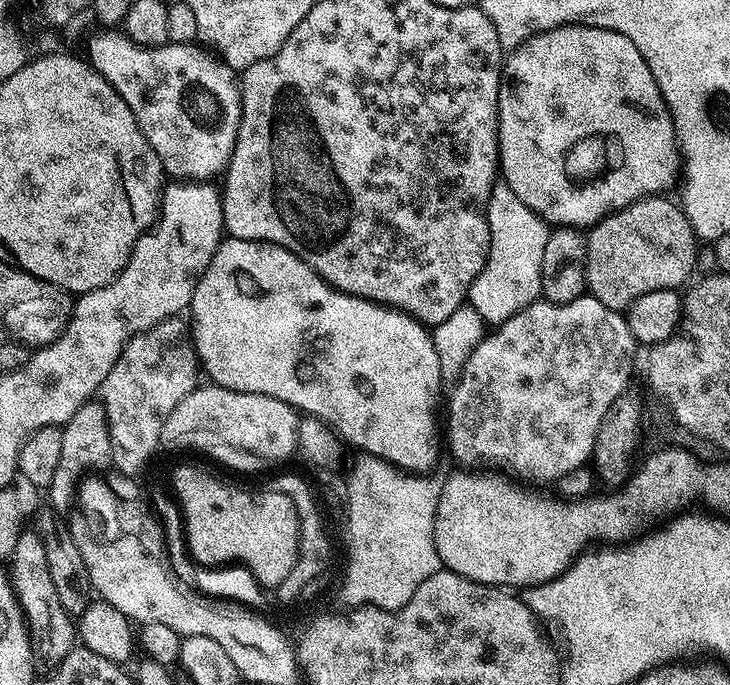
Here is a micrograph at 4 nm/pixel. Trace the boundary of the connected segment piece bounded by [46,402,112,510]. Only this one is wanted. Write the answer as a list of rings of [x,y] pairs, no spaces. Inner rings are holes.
[[[85,402],[60,428],[62,434],[62,455],[58,457],[58,466],[54,466],[54,478],[50,478],[46,489],[51,507],[73,507],[82,478],[87,477],[93,470],[100,470],[103,464],[112,464],[112,439],[108,429],[108,419],[104,413],[104,405],[99,402]]]

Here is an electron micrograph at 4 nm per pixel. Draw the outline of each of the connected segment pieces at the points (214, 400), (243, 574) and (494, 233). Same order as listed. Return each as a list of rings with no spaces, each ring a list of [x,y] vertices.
[[[209,383],[208,388],[198,386],[166,418],[162,426],[161,441],[176,448],[201,448],[213,452],[218,459],[232,460],[238,471],[253,468],[260,472],[271,464],[288,460],[298,448],[298,412],[278,398],[253,392],[235,392]]]
[[[154,484],[150,488],[151,509],[160,521],[161,532],[164,534],[165,552],[168,555],[168,565],[179,578],[181,584],[190,585],[207,596],[218,597],[222,600],[232,600],[249,609],[258,610],[264,602],[265,591],[252,576],[252,572],[243,565],[235,566],[201,566],[188,553],[186,533],[183,529],[183,513],[179,503],[173,498],[169,489],[164,485]]]
[[[498,182],[492,187],[488,199],[488,225],[490,226],[490,250],[484,263],[484,269],[474,278],[468,291],[467,303],[471,304],[478,314],[482,314],[485,325],[498,326],[526,306],[541,299],[542,293],[542,254],[546,254],[546,242],[550,231],[544,219],[510,186]]]

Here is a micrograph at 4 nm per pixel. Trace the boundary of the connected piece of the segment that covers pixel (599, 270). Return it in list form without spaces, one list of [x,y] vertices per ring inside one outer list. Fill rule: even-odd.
[[[663,195],[647,196],[612,212],[586,232],[587,291],[602,306],[623,313],[642,294],[667,288],[679,289],[693,279],[698,237],[683,207]]]

